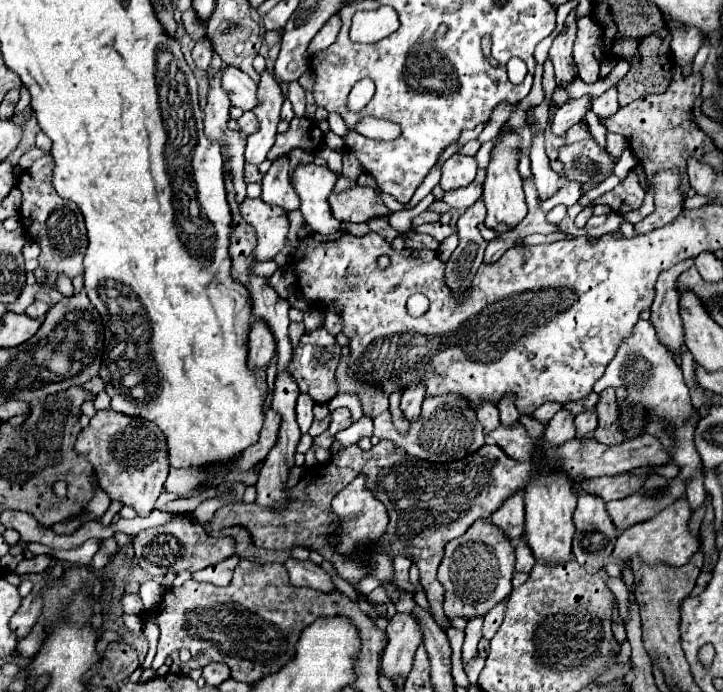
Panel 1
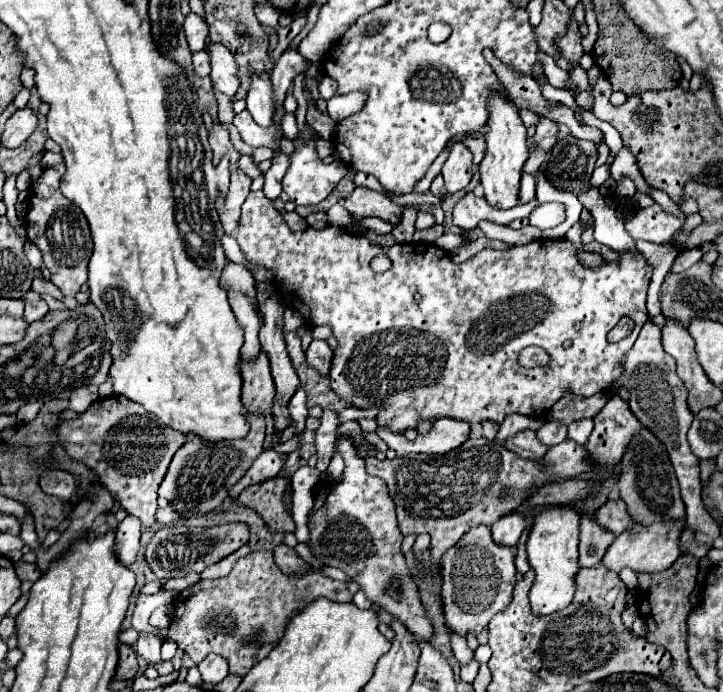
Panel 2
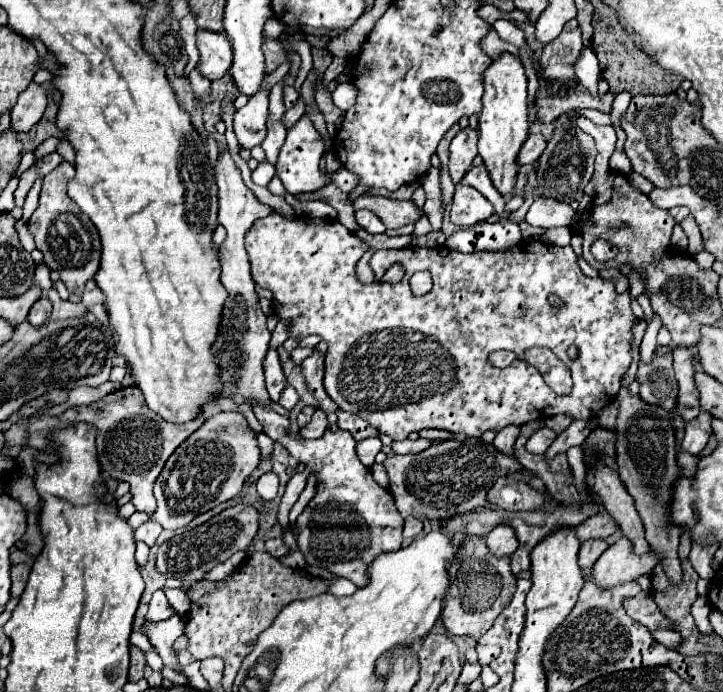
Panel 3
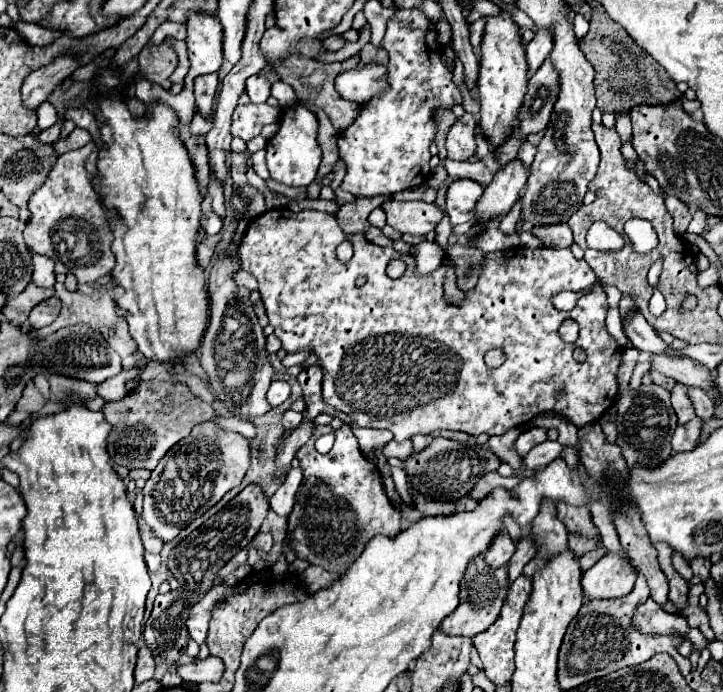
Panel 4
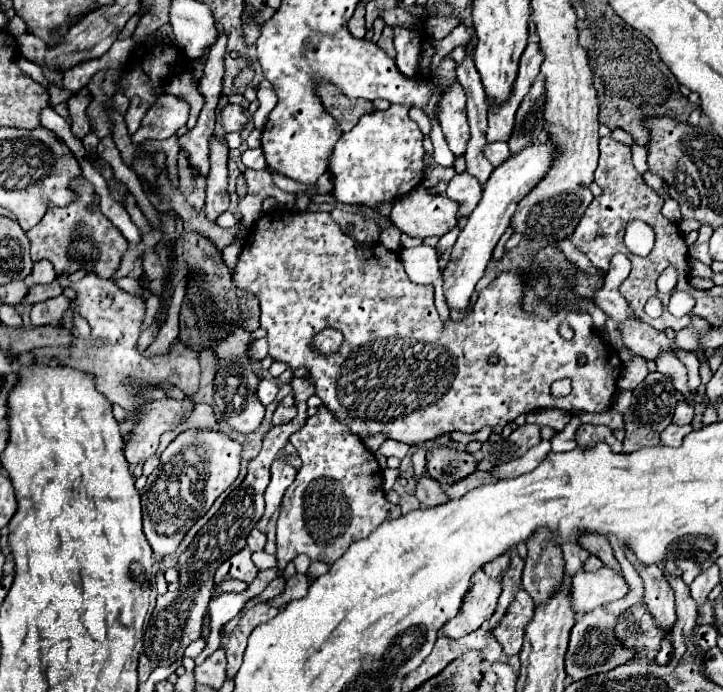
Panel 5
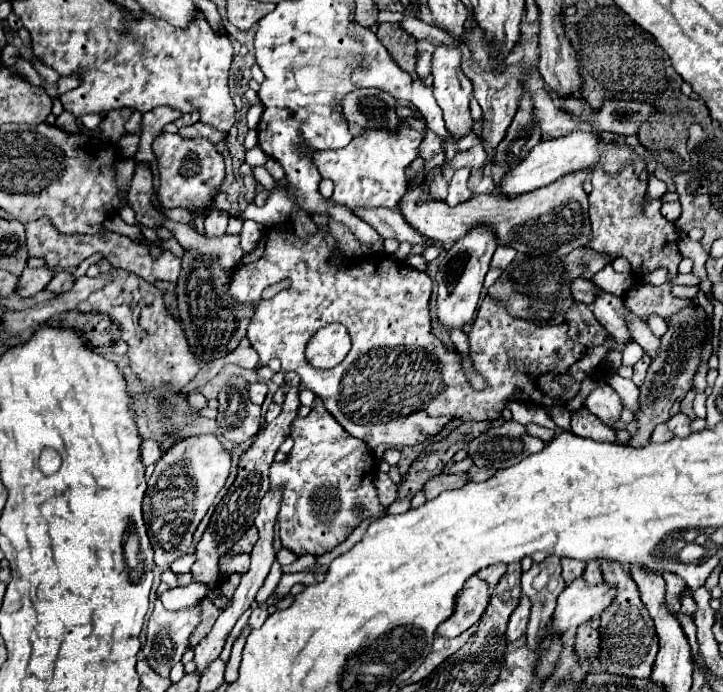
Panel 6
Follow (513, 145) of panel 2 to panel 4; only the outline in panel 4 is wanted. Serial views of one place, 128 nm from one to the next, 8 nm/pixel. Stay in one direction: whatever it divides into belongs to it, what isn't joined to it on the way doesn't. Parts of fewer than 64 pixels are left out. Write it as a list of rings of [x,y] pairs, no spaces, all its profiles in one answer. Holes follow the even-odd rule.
[[[500,10],[498,16],[486,16],[484,38],[482,38],[482,52],[480,52],[480,76],[478,76],[478,90],[480,90],[480,128],[496,148],[504,142],[510,134],[512,126],[518,120],[518,108],[526,92],[528,84],[528,64],[522,46],[522,32],[514,22],[510,12]]]

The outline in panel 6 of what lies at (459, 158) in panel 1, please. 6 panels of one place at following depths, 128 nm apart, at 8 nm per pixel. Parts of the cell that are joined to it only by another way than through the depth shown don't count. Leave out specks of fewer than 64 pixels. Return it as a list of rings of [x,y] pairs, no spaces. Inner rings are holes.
[[[440,44],[440,46],[436,46],[436,50],[432,54],[432,78],[434,78],[432,92],[434,92],[438,106],[444,110],[444,122],[446,122],[448,132],[452,132],[458,138],[468,134],[472,130],[472,124],[474,124],[470,118],[470,108],[468,108],[468,102],[472,96],[472,82],[464,76],[460,62],[462,62],[460,46]]]

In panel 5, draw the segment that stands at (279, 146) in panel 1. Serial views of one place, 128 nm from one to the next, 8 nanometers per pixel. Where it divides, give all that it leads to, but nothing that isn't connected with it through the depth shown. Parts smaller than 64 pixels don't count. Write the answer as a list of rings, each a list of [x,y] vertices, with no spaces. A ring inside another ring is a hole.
[[[226,104],[220,110],[220,118],[222,118],[222,126],[226,132],[240,132],[246,126],[244,110],[238,104]]]

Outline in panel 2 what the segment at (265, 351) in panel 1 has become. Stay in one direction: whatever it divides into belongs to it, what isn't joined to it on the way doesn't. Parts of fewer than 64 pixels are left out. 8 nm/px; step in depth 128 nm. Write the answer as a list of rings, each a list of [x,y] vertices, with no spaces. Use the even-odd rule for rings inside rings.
[[[260,352],[254,364],[242,364],[242,404],[248,412],[258,412],[262,416],[272,414],[274,404],[274,380],[270,376],[270,366],[266,354]]]

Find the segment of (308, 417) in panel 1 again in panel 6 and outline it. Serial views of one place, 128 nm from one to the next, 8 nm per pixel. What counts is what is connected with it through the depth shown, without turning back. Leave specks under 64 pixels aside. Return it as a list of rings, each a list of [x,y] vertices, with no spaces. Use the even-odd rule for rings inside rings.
[[[256,382],[256,384],[250,384],[248,386],[248,396],[250,396],[250,400],[254,404],[262,404],[264,398],[266,398],[266,392],[268,392],[268,388],[262,382]]]

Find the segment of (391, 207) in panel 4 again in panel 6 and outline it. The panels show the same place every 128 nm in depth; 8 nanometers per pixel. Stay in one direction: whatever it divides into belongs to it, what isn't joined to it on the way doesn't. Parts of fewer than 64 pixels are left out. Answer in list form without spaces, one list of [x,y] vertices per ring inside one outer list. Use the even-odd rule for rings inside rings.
[[[578,172],[576,176],[564,176],[564,180],[556,180],[554,184],[548,184],[540,190],[532,190],[526,194],[512,196],[512,198],[502,196],[498,192],[480,194],[480,196],[474,196],[454,208],[450,208],[446,202],[436,200],[432,194],[422,192],[422,188],[416,186],[416,188],[408,188],[404,198],[400,200],[400,208],[402,208],[404,218],[412,224],[412,228],[416,228],[420,234],[424,234],[426,238],[430,238],[438,244],[454,244],[456,240],[466,236],[472,228],[486,226],[486,228],[492,228],[492,232],[496,232],[498,244],[512,246],[522,256],[554,256],[554,258],[558,258],[558,256],[566,256],[574,248],[584,248],[592,240],[592,226],[590,226],[590,218],[588,218],[588,194],[582,188],[586,176],[588,176],[588,172]]]

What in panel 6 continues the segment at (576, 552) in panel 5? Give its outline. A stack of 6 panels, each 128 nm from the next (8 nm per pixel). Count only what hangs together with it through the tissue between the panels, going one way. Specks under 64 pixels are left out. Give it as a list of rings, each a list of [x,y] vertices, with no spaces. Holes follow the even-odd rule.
[[[562,560],[562,578],[566,580],[566,584],[574,582],[576,578],[582,578],[586,564],[580,564],[578,560]]]

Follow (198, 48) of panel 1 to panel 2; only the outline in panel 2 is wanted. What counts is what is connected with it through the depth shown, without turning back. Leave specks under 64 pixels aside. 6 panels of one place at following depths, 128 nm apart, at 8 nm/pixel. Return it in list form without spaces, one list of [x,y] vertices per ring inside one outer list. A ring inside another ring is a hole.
[[[196,52],[192,55],[192,63],[194,72],[198,78],[206,78],[210,72],[210,64],[208,64],[208,54],[206,52]]]

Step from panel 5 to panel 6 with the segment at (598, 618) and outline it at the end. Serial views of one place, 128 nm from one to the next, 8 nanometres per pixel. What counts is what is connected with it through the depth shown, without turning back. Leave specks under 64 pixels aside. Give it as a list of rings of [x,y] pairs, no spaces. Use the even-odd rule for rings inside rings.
[[[588,620],[586,624],[582,624],[576,632],[576,652],[580,656],[580,660],[596,658],[598,652],[598,620]]]

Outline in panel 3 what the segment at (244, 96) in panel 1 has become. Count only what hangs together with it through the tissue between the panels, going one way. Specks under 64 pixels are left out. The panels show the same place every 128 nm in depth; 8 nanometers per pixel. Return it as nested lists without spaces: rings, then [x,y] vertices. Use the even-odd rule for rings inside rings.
[[[198,30],[196,44],[200,50],[200,60],[196,70],[204,76],[209,76],[211,81],[222,78],[232,66],[232,46],[228,44],[224,32]]]

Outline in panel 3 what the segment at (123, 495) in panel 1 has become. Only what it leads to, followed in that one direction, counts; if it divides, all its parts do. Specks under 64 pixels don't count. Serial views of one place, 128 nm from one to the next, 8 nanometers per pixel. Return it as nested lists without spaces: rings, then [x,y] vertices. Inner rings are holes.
[[[128,386],[128,388],[116,390],[116,392],[108,394],[108,396],[104,396],[102,400],[92,402],[88,406],[68,408],[60,416],[32,416],[32,418],[20,416],[16,420],[16,424],[26,428],[26,446],[40,450],[40,448],[46,446],[46,434],[52,428],[70,426],[70,424],[74,424],[78,420],[90,422],[90,424],[94,424],[98,428],[96,444],[98,444],[98,460],[102,464],[102,470],[112,478],[130,482],[132,502],[134,502],[136,510],[144,510],[148,516],[152,516],[152,512],[156,510],[156,498],[152,494],[152,484],[154,484],[156,476],[164,468],[168,456],[192,432],[196,432],[204,424],[204,414],[200,412],[194,420],[184,422],[184,424],[166,422],[162,416],[158,416],[156,412],[152,412],[146,406],[144,396],[142,396],[138,386]],[[148,520],[146,524],[142,524],[142,526],[138,526],[138,528],[134,530],[136,540],[146,542],[148,546],[154,546],[154,544],[156,544],[156,538],[160,536],[160,532],[162,532],[160,524],[154,524],[154,522],[150,522],[150,520]]]

